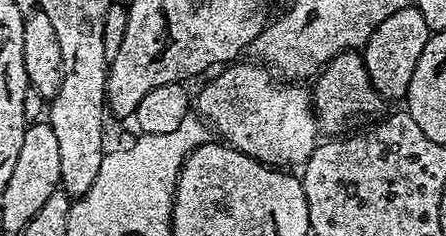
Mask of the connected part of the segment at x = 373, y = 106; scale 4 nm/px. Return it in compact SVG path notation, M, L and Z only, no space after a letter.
M346 51L335 55L335 59L328 61L325 68L316 74L313 83L314 85L311 85L313 111L317 114L317 123L322 134L348 134L372 122L382 112L380 109L381 105L383 106L383 98L373 86L371 75L367 73L364 56L360 52Z

